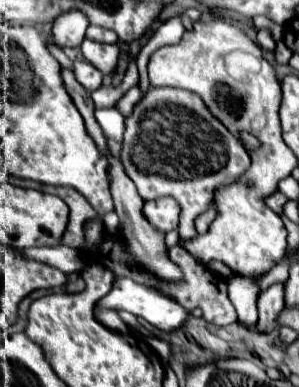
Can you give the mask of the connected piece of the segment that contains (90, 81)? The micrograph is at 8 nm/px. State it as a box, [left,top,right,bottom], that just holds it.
[74,62,102,92]

